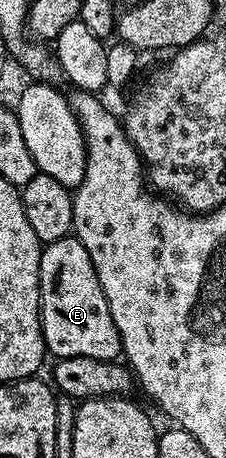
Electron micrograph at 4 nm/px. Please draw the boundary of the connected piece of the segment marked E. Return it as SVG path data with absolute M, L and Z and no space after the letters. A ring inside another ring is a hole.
M71 235L49 242L40 255L40 291L42 292L42 334L47 350L55 358L87 357L101 361L118 361L122 357L122 340L116 323L112 323L112 311L108 311L108 299L96 279L92 259L88 251Z

